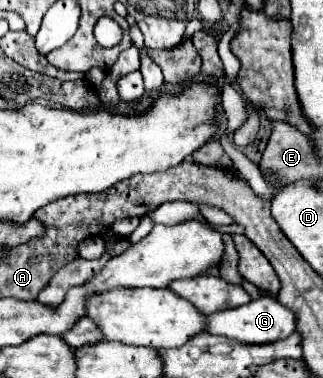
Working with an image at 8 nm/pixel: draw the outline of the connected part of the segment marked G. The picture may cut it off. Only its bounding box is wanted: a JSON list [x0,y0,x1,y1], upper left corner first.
[206,298,296,344]

